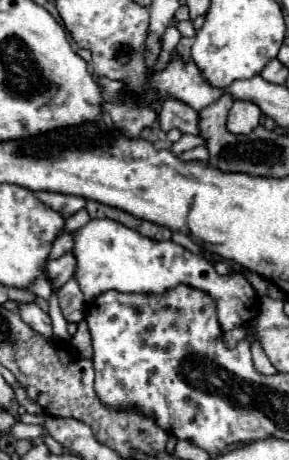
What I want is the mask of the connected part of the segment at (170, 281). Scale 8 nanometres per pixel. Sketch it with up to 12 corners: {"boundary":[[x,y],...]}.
{"boundary":[[112,219],[74,231],[86,301],[180,283],[216,301],[222,331],[256,317],[240,273]]}

